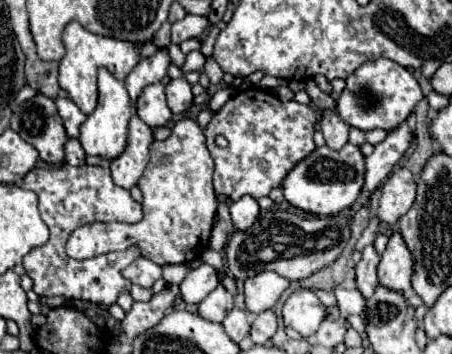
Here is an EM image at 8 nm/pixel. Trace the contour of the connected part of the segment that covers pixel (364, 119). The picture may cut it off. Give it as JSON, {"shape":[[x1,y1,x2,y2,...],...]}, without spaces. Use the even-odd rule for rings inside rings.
{"shape":[[379,58,373,62,365,62,347,78,347,86,337,100,337,114,343,122,363,132,373,128,383,128,389,132,397,128,415,110,421,98,423,92,419,88,419,82,407,68,395,64,393,60]]}

